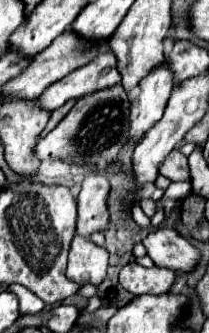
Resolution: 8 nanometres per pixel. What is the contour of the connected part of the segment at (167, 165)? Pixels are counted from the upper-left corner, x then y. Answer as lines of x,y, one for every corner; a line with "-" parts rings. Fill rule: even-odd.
173,149
171,155
159,167
159,175
167,177
169,181
187,181
189,179
187,157
179,149

